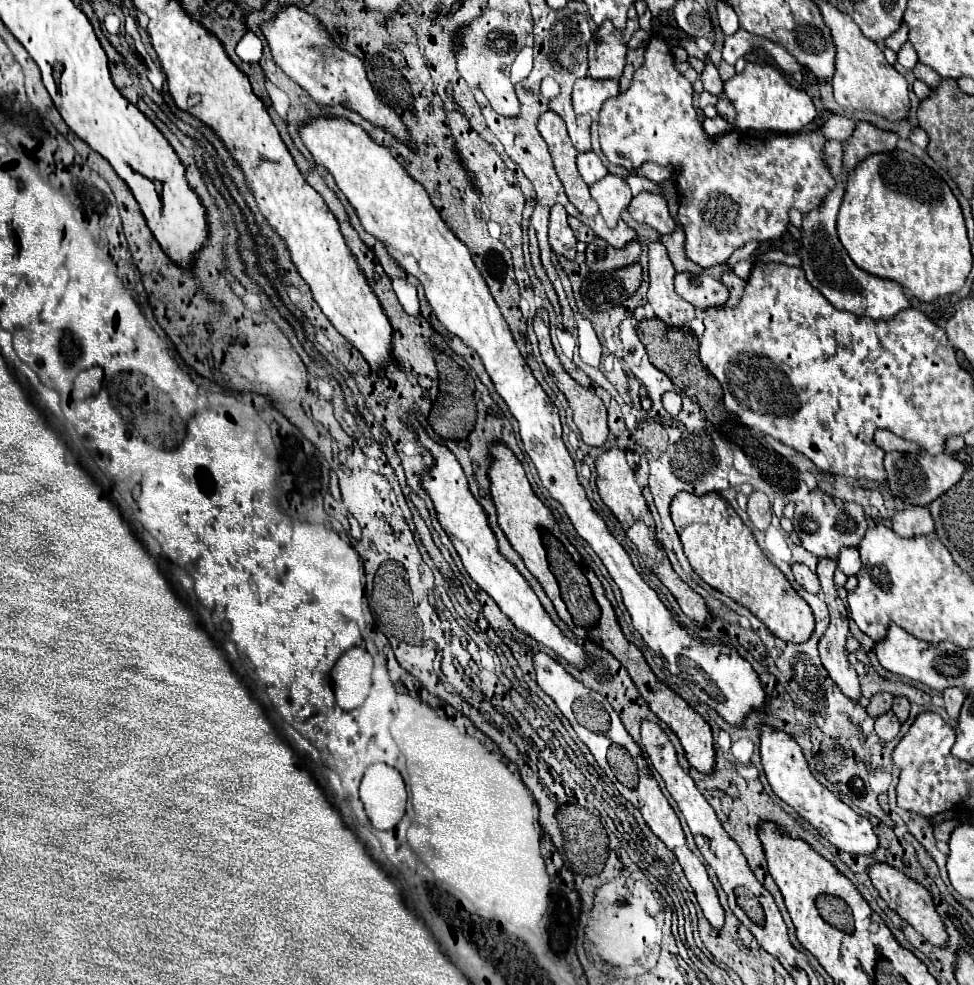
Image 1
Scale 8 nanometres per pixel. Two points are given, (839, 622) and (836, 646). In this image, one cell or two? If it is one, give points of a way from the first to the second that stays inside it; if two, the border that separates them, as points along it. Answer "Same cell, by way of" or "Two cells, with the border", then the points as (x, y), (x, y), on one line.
Same cell, by way of (839, 642)

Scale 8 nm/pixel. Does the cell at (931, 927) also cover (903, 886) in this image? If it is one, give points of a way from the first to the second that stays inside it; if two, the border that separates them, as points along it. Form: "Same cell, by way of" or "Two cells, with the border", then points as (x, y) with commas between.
Same cell, by way of (916, 906)

